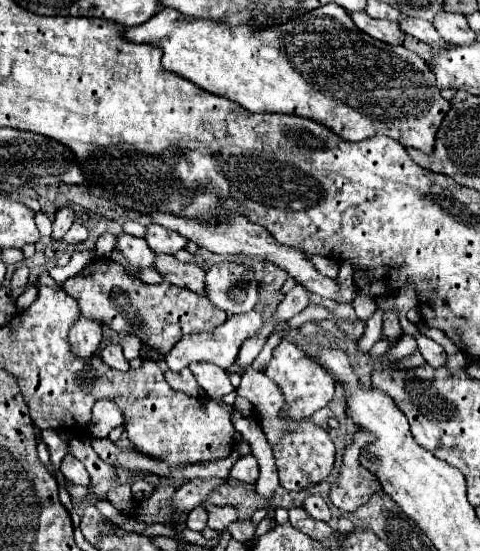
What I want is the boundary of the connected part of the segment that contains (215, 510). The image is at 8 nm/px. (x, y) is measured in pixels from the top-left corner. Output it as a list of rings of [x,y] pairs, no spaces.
[[[204,503],[206,511],[208,511],[208,527],[214,531],[222,531],[228,523],[238,521],[238,509],[232,505],[212,505],[212,503]]]

